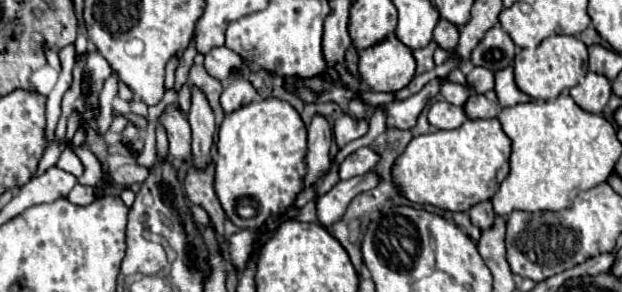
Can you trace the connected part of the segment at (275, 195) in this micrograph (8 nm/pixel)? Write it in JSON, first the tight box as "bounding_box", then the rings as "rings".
{"bounding_box":[215,101,307,229],"rings":[[[253,101],[225,115],[217,141],[215,191],[227,217],[241,229],[257,229],[289,207],[303,187],[305,149],[307,129],[287,101]]]}

